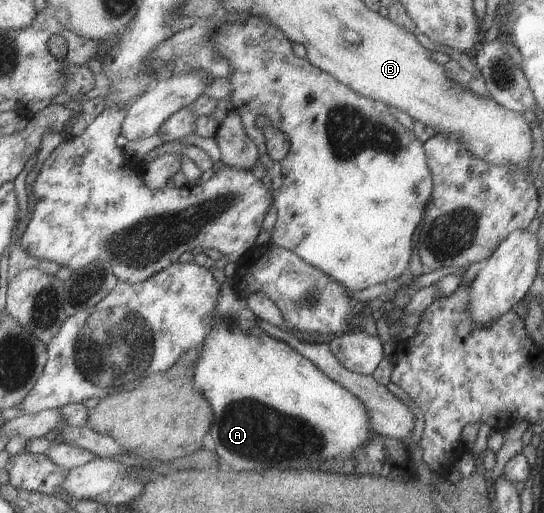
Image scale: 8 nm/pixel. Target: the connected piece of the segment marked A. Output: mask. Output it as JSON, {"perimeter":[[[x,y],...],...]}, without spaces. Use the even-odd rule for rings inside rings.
{"perimeter":[[[227,278],[220,284],[212,325],[198,348],[192,374],[194,387],[212,410],[208,433],[221,464],[231,471],[311,468],[313,461],[357,452],[373,433],[363,405],[350,392],[327,378],[310,360],[262,331],[245,298],[235,292],[233,284],[233,279]]]}

